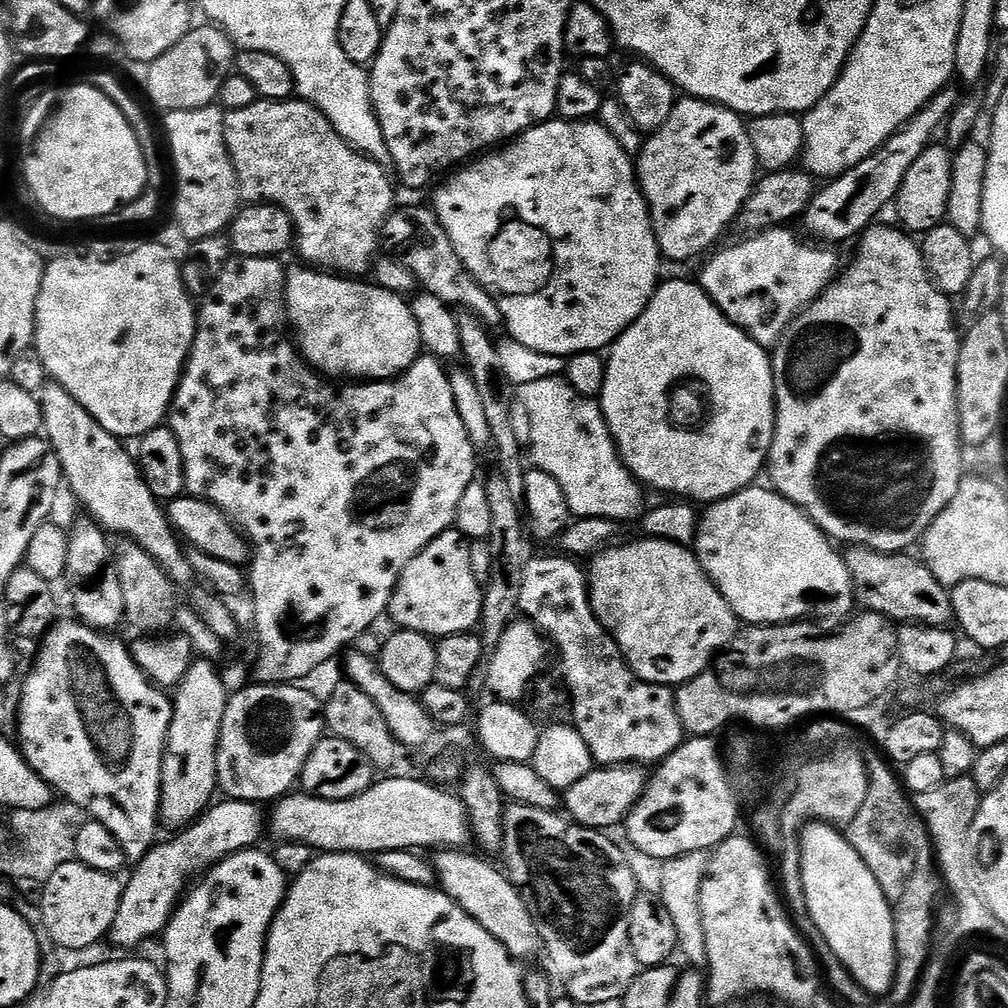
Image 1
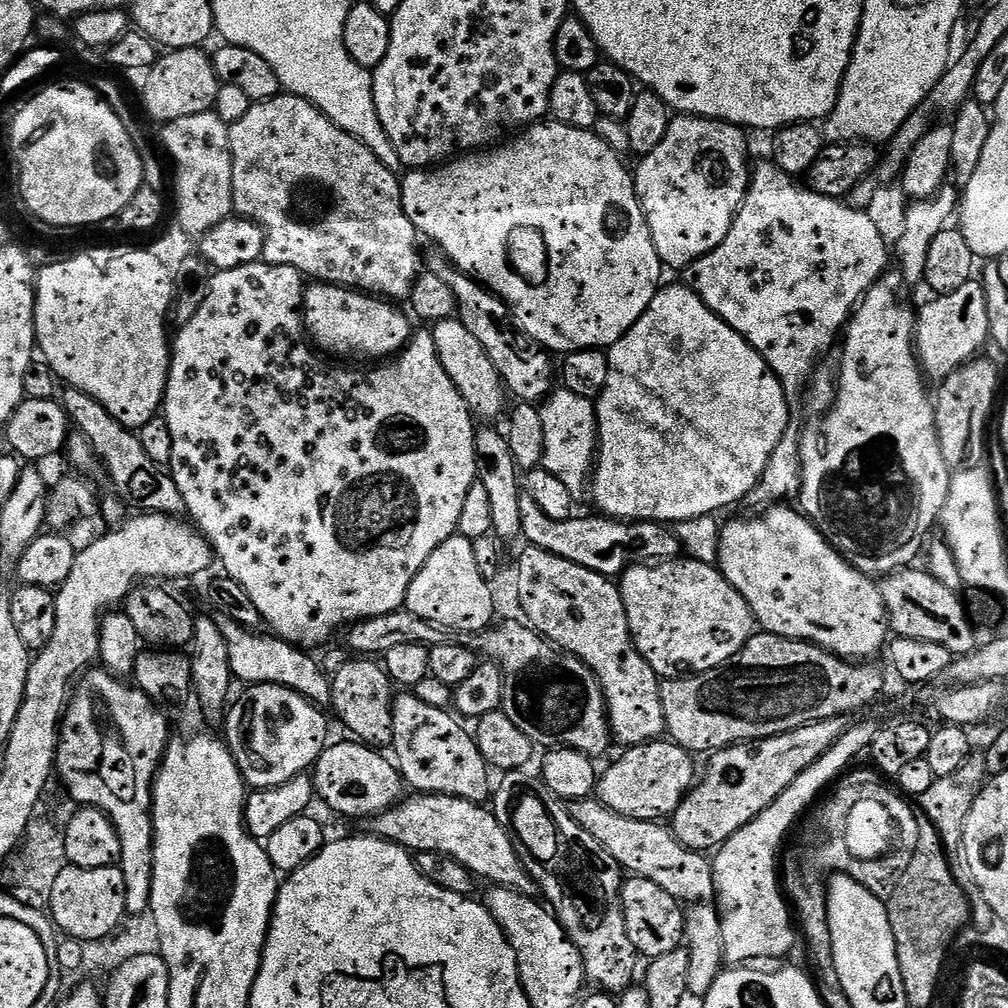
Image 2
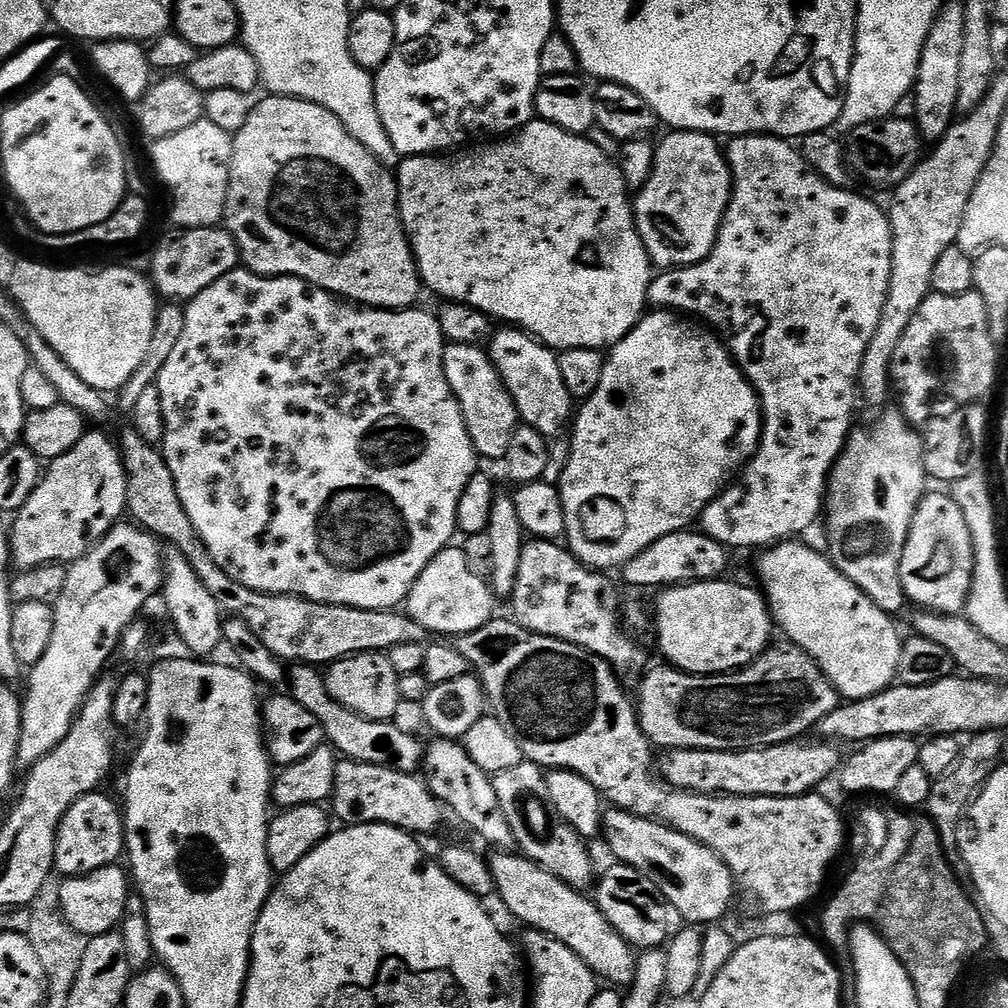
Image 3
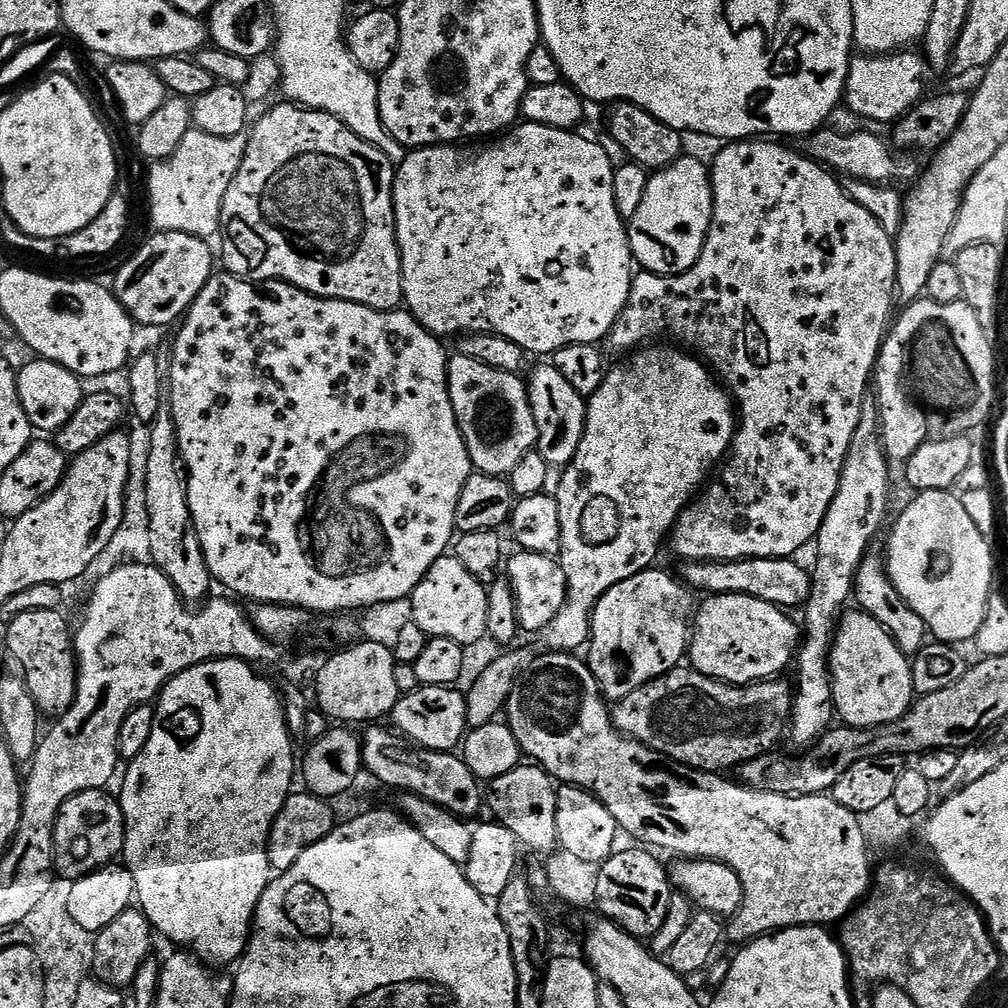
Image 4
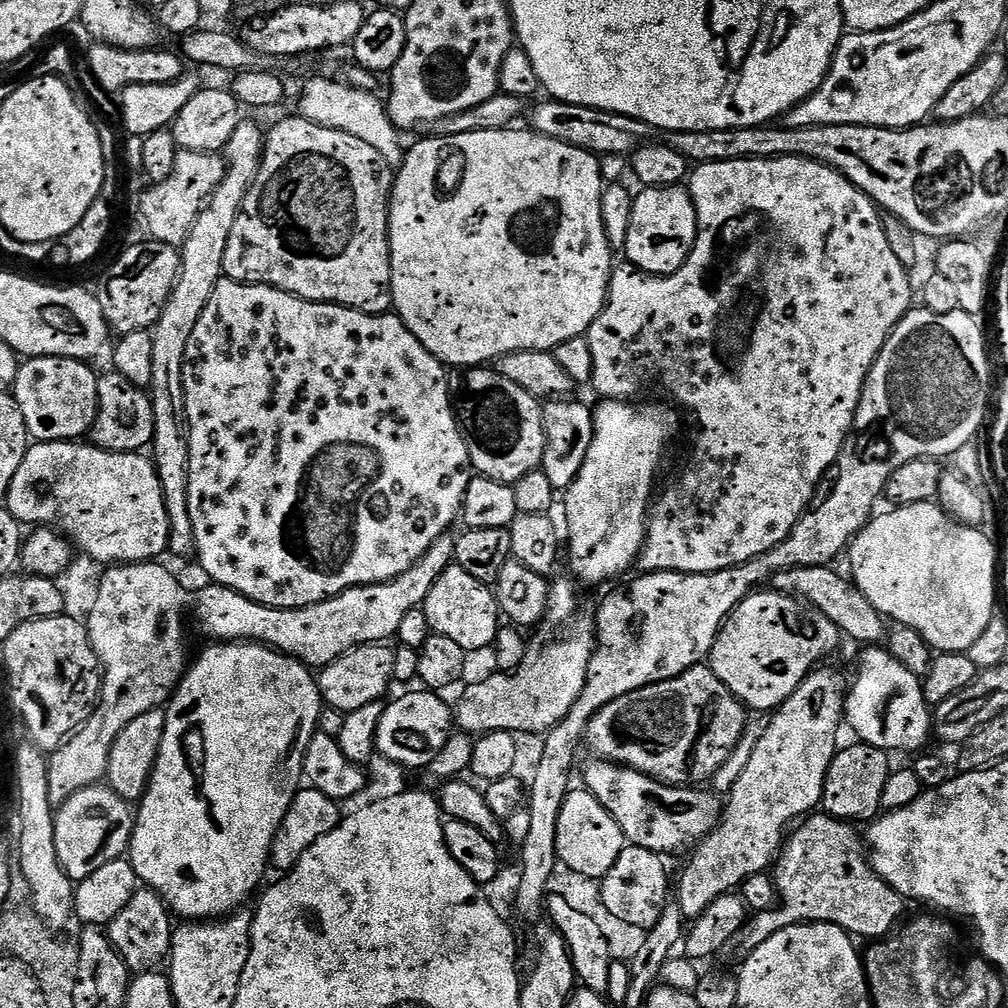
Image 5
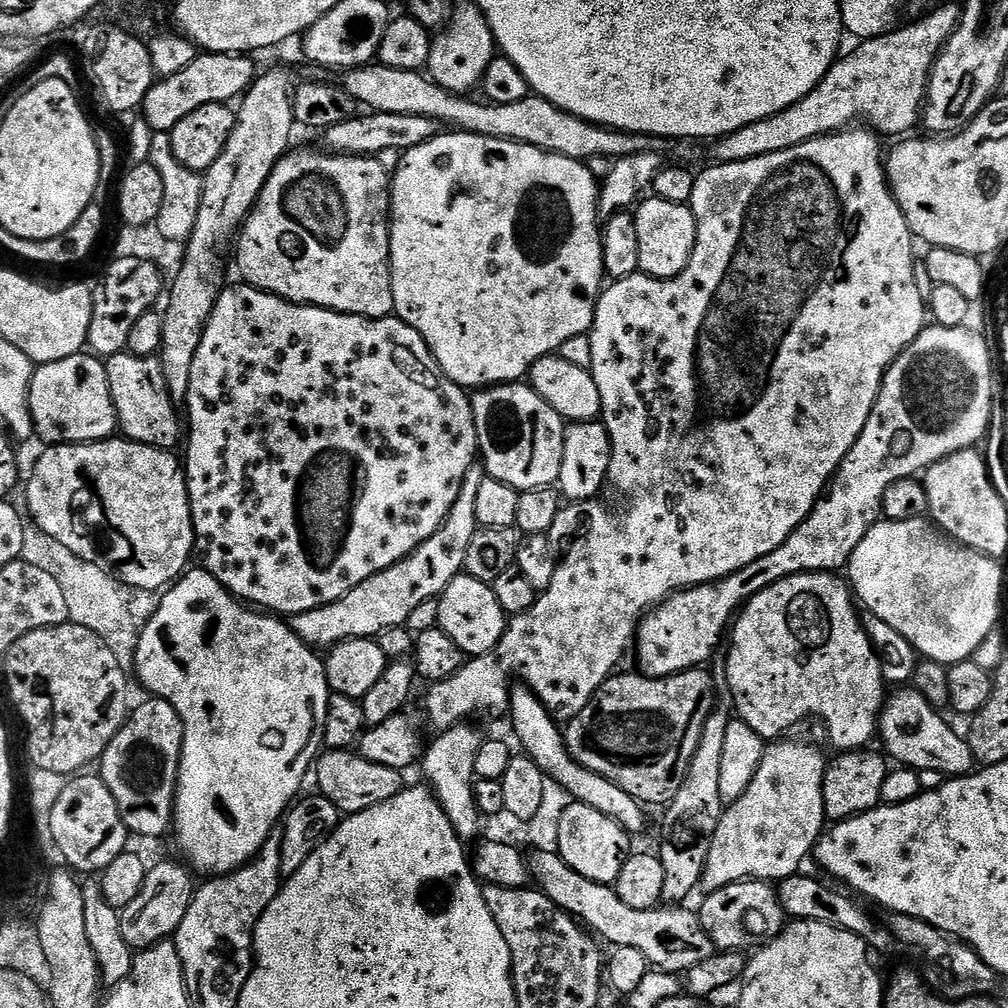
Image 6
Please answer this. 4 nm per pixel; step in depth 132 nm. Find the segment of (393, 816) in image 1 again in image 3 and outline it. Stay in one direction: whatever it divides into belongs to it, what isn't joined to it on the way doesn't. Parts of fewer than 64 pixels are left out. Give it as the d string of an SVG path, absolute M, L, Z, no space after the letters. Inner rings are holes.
M500 850L495 855L490 860L496 883L495 895L500 896L505 910L514 919L528 924L524 926L531 931L545 932L550 934L550 938L558 938L558 942L570 946L570 950L574 950L574 954L578 954L578 958L582 958L582 962L586 962L586 966L601 981L609 980L607 983L612 986L632 983L636 973L637 953L622 938L622 934L610 926L595 899L588 897L587 900L583 891L570 887L550 874L550 870L538 866L523 854Z

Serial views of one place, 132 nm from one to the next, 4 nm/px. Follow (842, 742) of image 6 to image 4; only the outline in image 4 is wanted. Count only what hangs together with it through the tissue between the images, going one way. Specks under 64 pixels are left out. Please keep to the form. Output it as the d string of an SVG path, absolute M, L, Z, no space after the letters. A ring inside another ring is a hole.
M726 594L725 596L709 595L704 605L697 607L692 621L692 639L686 653L691 667L708 676L712 680L722 680L726 684L758 684L762 680L771 680L789 671L798 645L802 640L802 628L791 620L789 613L776 608L770 602L762 602L762 598L750 598L742 594Z

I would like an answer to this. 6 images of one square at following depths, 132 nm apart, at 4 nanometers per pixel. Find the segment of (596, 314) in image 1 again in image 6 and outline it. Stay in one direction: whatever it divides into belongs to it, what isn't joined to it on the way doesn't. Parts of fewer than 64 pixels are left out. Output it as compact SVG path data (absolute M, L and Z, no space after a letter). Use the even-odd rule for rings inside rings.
M459 130L436 136L422 146L414 146L399 157L400 169L394 172L392 182L392 211L390 213L389 261L392 266L392 293L394 312L426 342L438 366L458 387L465 390L494 388L497 384L514 384L523 381L538 362L538 358L559 353L562 342L585 335L591 329L596 313L596 302L606 284L602 262L602 220L598 215L600 184L598 176L587 163L566 158L557 152L547 152L529 144L513 140L499 140L489 136L476 136Z

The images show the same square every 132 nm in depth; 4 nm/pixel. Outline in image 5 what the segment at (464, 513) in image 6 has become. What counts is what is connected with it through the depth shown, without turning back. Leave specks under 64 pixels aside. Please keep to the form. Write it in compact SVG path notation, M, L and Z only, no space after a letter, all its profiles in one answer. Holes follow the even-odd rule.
M445 534L435 540L418 563L398 578L386 584L363 584L301 608L266 606L238 594L238 590L208 582L196 596L196 616L205 634L213 636L213 641L265 644L283 656L293 656L309 668L319 670L359 644L391 641L398 626L402 626L402 618L423 605L434 582L438 582L446 569L453 567L455 558L456 541Z

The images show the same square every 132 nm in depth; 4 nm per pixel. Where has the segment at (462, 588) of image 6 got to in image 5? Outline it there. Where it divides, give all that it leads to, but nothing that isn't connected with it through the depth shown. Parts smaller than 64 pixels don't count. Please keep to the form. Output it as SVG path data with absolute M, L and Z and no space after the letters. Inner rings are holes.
M453 566L446 569L438 582L434 582L422 607L433 633L458 642L465 653L472 654L479 648L491 649L500 635L502 613L496 603L495 591L489 585L478 582L478 578L470 578L470 574L461 568Z

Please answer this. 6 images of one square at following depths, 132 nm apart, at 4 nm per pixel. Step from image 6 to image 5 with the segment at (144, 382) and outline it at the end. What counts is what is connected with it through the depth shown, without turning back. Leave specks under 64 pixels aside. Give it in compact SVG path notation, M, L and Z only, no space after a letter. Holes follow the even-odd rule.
M115 370L98 379L98 410L90 433L91 443L107 452L143 453L152 443L154 410L152 397L145 389L134 386Z

